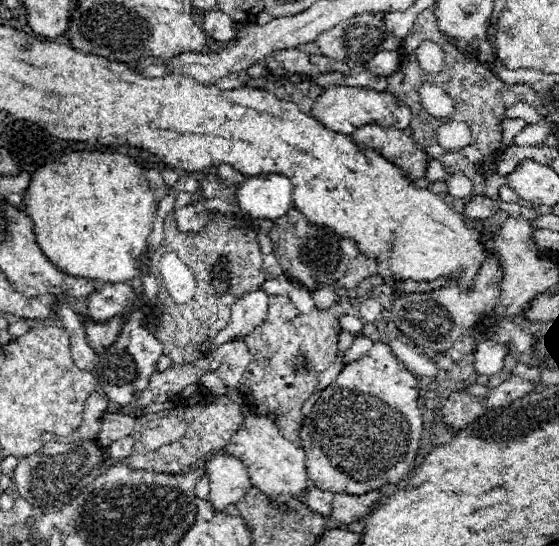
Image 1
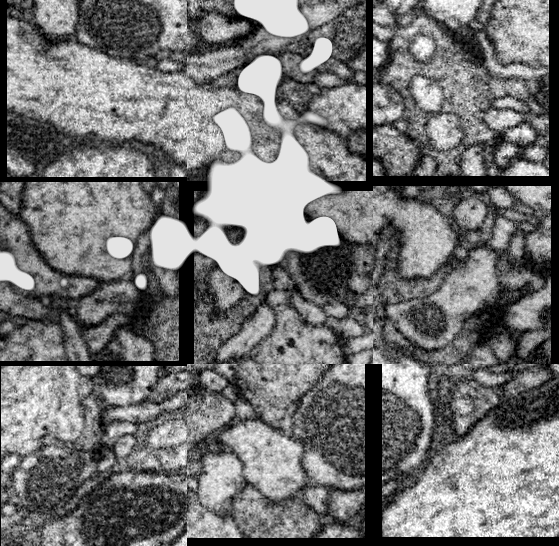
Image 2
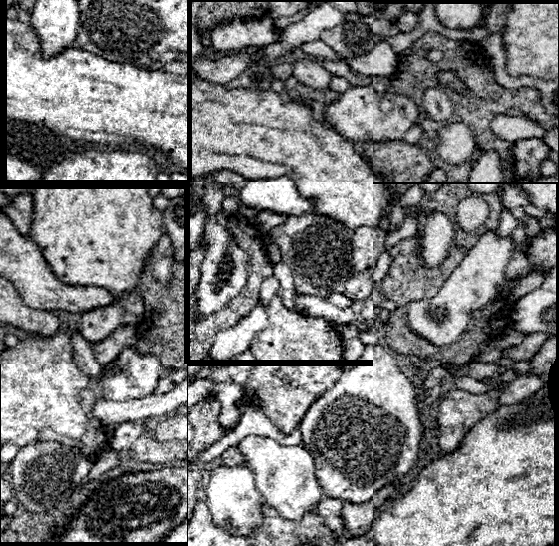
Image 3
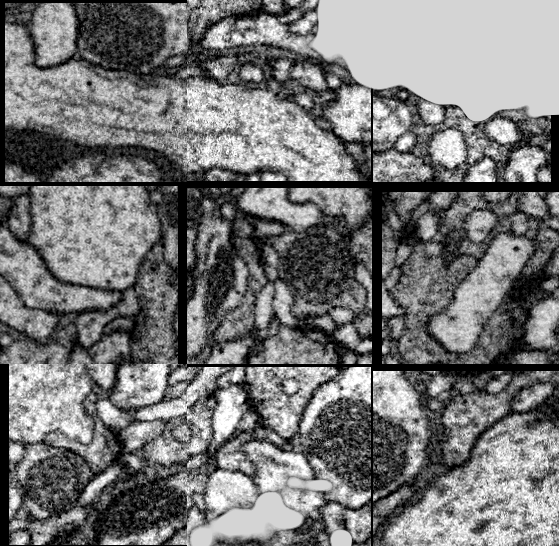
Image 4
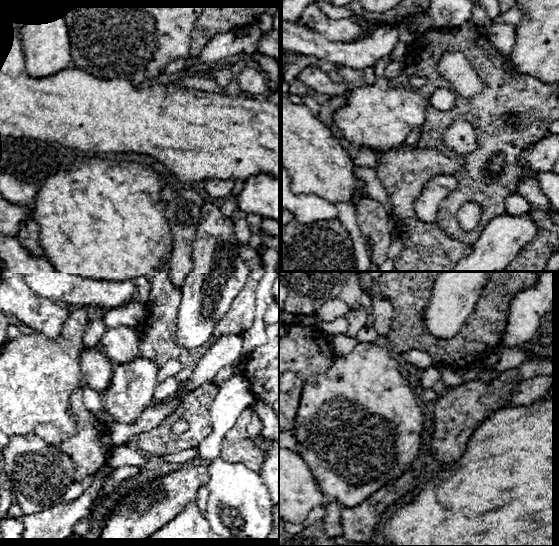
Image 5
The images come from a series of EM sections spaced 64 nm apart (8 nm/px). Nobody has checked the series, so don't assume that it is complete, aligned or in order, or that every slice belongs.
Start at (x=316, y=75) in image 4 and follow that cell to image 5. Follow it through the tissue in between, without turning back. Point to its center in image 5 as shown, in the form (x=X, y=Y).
(x=312, y=77)

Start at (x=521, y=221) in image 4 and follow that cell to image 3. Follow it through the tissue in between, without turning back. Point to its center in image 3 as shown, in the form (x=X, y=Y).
(x=508, y=225)

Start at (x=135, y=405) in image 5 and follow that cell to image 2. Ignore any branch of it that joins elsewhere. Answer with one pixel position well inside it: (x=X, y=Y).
(x=126, y=378)

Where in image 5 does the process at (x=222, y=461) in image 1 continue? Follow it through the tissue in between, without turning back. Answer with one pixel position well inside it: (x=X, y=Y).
(x=239, y=506)

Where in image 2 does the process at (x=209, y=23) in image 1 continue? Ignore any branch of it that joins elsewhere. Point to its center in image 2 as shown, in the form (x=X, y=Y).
(x=215, y=29)

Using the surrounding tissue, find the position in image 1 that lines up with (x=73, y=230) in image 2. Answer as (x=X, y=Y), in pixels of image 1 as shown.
(x=81, y=233)

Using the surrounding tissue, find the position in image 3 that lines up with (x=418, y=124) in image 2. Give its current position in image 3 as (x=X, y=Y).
(x=427, y=134)

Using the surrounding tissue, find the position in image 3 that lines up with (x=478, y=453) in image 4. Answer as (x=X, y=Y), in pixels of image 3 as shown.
(x=473, y=447)

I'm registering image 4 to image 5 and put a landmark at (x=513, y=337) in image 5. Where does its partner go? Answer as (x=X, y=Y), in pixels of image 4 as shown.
(x=529, y=349)

